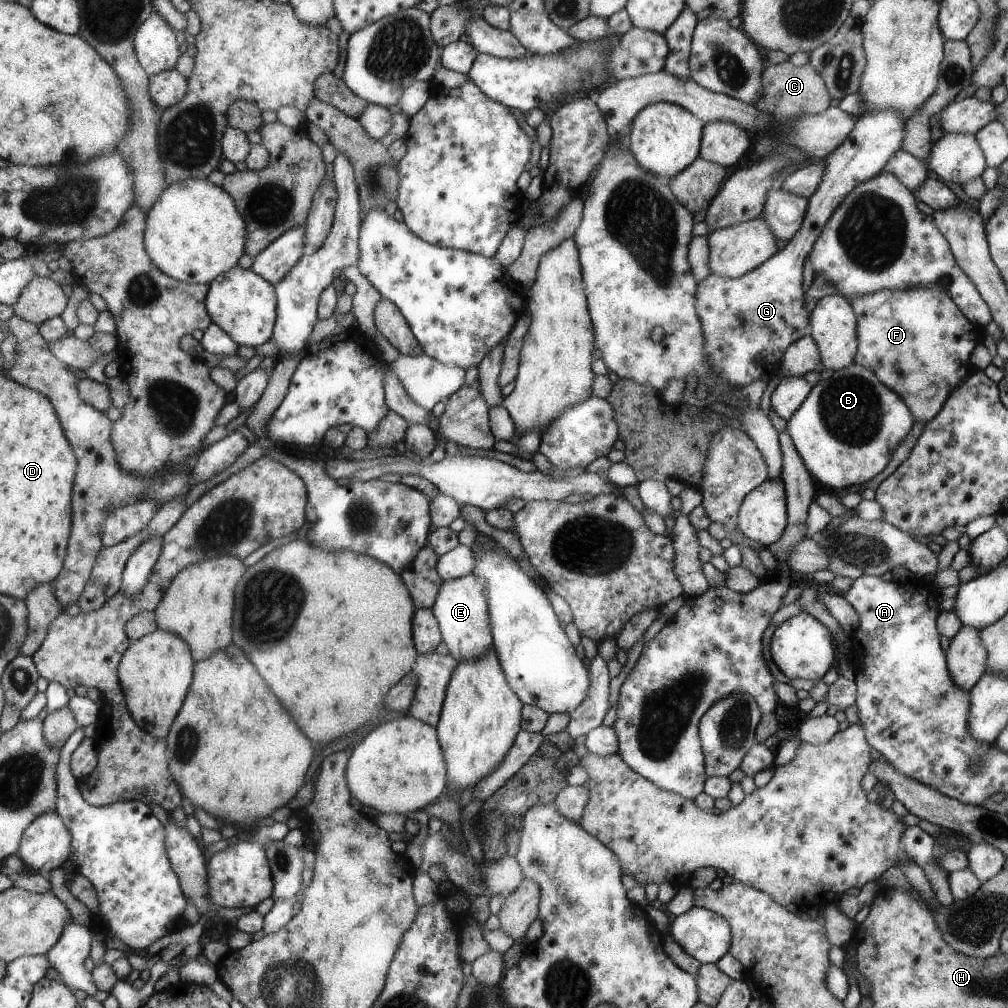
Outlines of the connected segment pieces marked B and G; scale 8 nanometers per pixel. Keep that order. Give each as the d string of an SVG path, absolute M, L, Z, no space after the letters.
M852 362L834 370L828 378L819 379L811 387L799 408L786 420L786 431L814 482L836 492L849 486L859 486L881 472L911 424L911 414L898 393L884 385L870 369Z
M881 111L875 113L874 115L866 114L859 116L853 125L853 128L849 131L849 134L846 134L843 142L841 142L841 144L838 144L825 158L823 158L825 170L822 176L822 182L818 184L818 187L816 188L814 194L808 198L809 206L806 208L806 213L802 220L802 226L799 227L797 231L795 231L795 234L788 241L781 243L779 249L775 251L769 259L761 263L758 267L752 268L749 270L749 272L747 272L747 274L744 274L743 276L730 279L715 274L714 272L710 272L707 273L707 276L705 276L705 278L697 282L694 304L697 310L697 316L699 316L699 320L701 320L702 332L705 334L705 344L703 344L704 350L705 352L709 353L711 360L713 360L714 368L717 369L711 371L721 373L722 376L725 377L725 380L729 381L731 385L734 385L737 388L748 385L749 383L753 383L754 380L767 381L767 384L771 387L772 384L777 380L778 370L781 366L782 356L785 354L786 348L789 347L791 343L794 343L797 339L801 338L803 335L809 333L810 321L808 320L808 312L806 311L805 305L806 292L803 292L803 286L801 285L801 282L803 282L803 274L801 273L803 260L805 260L805 257L810 254L810 250L814 246L815 239L817 239L821 234L823 227L826 224L826 220L830 218L830 214L835 210L835 208L837 208L837 205L842 202L842 198L847 196L848 192L856 184L862 183L863 181L866 181L867 179L870 179L877 173L881 172L884 164L890 159L890 156L893 156L893 153L897 149L901 149L900 144L904 133L904 122L905 119L895 111Z

